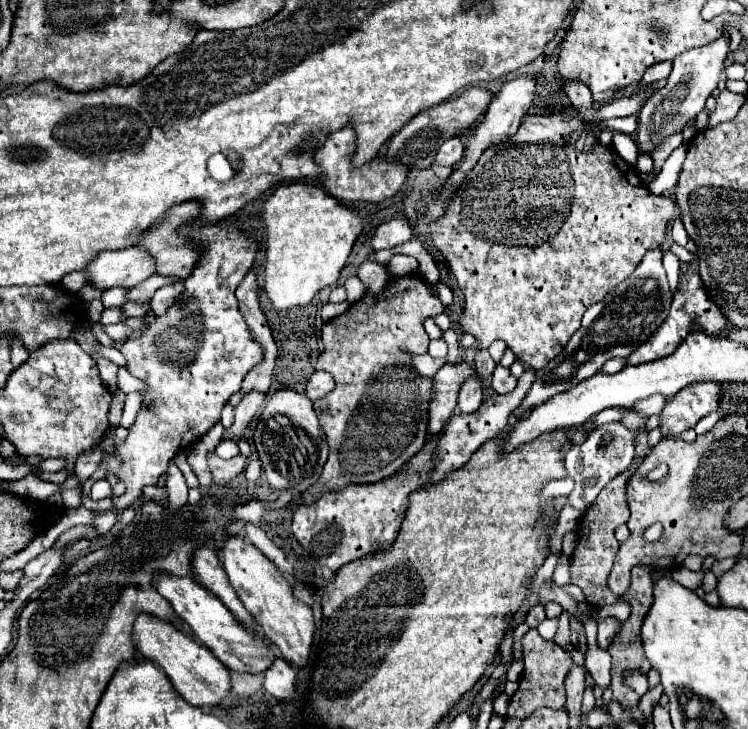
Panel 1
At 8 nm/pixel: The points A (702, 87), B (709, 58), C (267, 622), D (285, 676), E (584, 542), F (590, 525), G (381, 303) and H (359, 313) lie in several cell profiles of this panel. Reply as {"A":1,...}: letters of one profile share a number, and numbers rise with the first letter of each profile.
{"A":1,"B":1,"C":2,"D":3,"E":4,"F":4,"G":5,"H":5}

